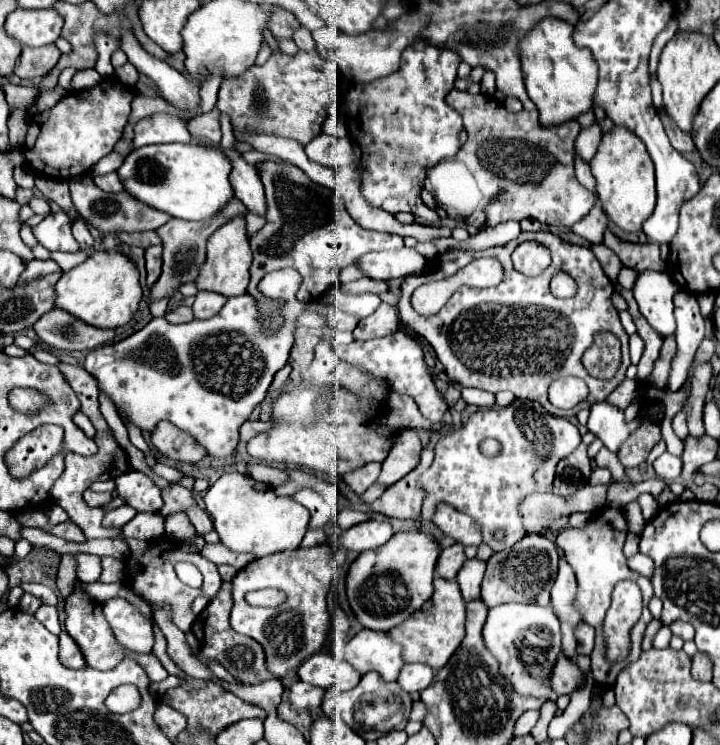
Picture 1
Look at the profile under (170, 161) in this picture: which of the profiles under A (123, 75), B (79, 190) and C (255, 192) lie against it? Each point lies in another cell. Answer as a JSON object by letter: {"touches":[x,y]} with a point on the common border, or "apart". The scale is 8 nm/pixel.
{"A":"apart","B":{"touches":[147,204]},"C":{"touches":[224,156]}}

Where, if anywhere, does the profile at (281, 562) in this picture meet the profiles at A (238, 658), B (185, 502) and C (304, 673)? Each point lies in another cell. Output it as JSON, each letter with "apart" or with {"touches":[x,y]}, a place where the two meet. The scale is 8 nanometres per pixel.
{"A":{"touches":[246,635]},"B":"apart","C":{"touches":[306,659]}}

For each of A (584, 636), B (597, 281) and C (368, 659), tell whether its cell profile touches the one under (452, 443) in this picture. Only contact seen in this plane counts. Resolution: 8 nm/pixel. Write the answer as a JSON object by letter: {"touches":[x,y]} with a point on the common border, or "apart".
{"A":"apart","B":{"touches":[543,407]},"C":"apart"}

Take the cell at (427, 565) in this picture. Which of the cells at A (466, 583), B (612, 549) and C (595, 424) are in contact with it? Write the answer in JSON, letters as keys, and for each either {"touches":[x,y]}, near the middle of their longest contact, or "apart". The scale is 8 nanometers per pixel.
{"A":"apart","B":"apart","C":"apart"}

